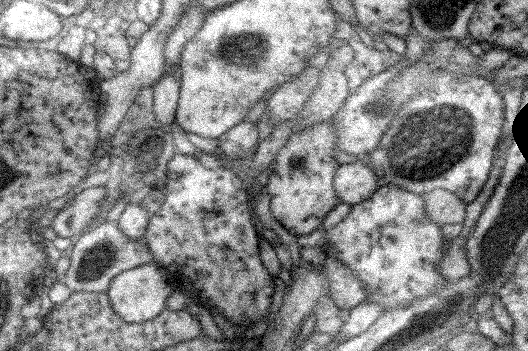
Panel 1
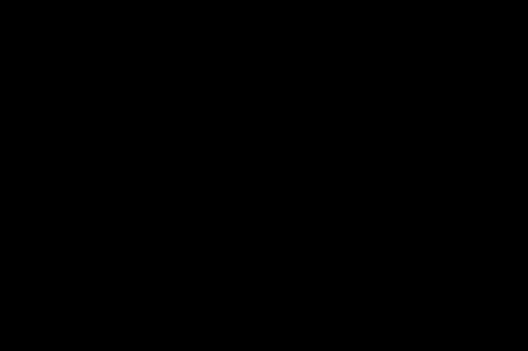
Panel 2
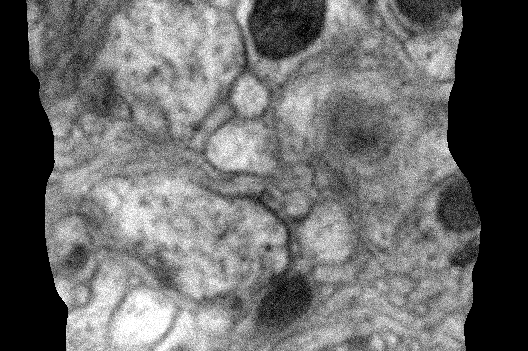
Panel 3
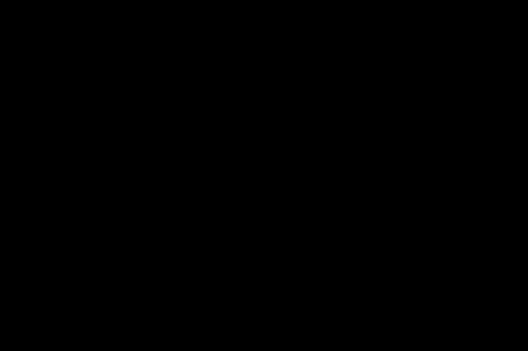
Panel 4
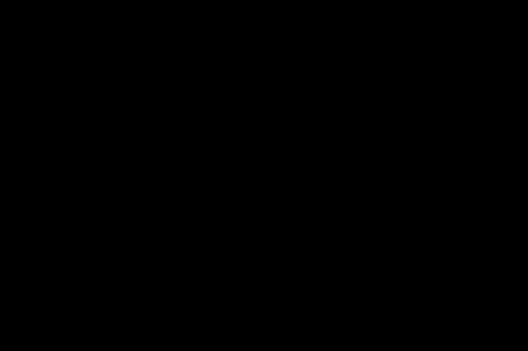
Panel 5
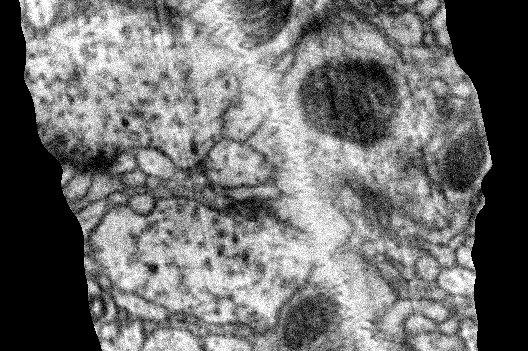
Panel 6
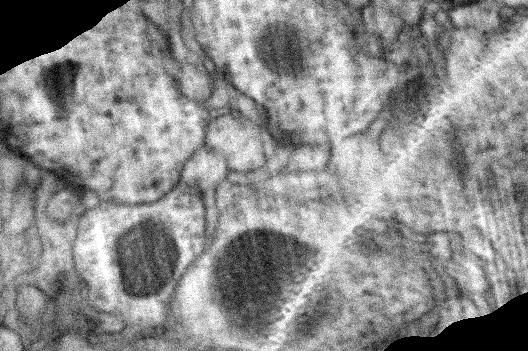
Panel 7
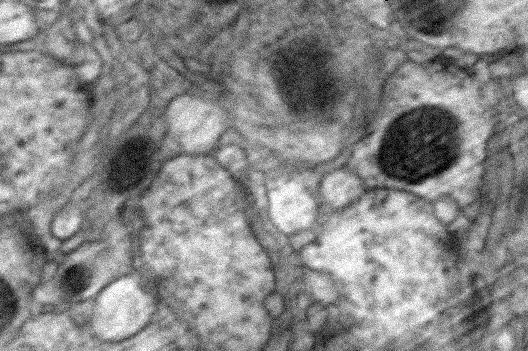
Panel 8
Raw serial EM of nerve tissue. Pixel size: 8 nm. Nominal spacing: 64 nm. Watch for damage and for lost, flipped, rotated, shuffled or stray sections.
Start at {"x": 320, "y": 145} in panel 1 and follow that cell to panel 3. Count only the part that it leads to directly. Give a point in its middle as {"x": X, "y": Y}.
{"x": 243, "y": 145}

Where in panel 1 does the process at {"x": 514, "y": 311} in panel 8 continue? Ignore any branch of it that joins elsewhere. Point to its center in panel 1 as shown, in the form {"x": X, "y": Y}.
{"x": 471, "y": 348}

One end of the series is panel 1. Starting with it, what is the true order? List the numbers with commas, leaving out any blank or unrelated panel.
1, 3, 8, 6, 7

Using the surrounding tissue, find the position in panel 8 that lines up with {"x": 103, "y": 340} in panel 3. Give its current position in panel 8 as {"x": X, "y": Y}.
{"x": 107, "y": 345}

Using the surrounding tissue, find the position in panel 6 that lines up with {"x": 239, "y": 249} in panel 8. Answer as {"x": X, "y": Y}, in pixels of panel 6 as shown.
{"x": 204, "y": 225}

